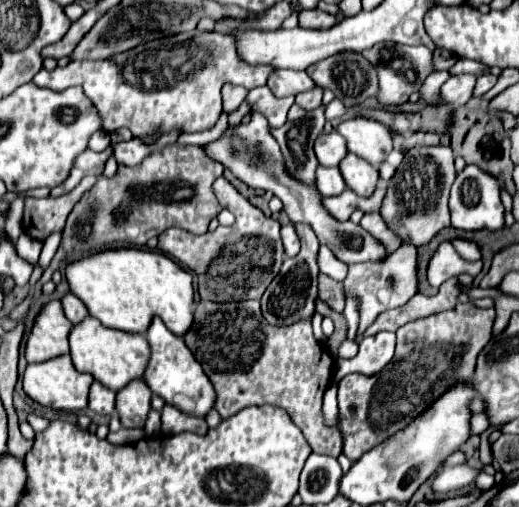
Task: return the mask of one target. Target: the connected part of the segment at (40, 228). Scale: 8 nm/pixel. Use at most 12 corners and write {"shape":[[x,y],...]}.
{"shape":[[95,178],[59,198],[27,198],[23,230],[37,240],[63,230]]}

